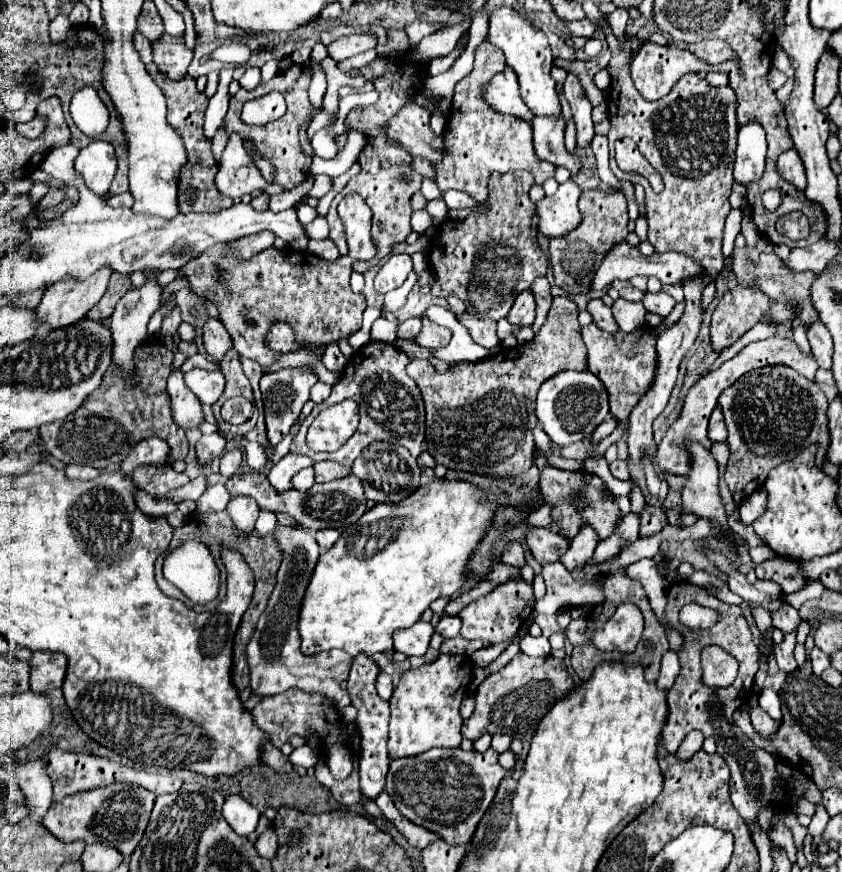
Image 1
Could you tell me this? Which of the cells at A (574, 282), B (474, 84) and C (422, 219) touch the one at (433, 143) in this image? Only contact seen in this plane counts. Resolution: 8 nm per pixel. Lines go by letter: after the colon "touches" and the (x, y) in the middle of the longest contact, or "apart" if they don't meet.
A: apart
B: touches (442, 151)
C: apart

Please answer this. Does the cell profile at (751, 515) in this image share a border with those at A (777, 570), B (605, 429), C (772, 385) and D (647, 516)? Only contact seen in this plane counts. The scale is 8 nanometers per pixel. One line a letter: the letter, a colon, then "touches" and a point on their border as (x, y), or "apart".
A: apart
B: apart
C: touches (740, 506)
D: apart

